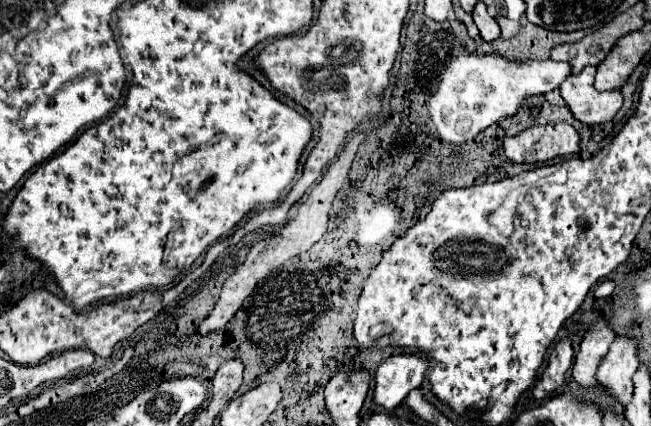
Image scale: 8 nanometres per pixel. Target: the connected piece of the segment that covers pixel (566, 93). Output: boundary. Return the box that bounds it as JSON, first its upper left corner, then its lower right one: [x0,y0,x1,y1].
[561,66,623,126]

